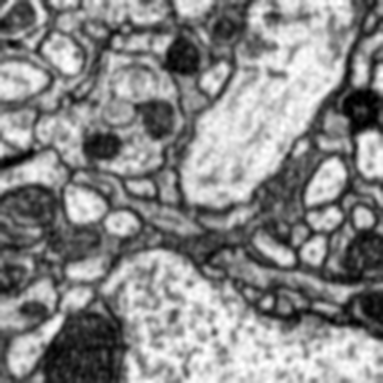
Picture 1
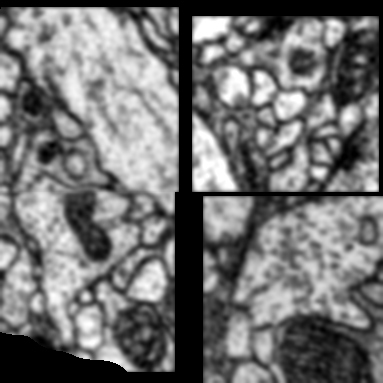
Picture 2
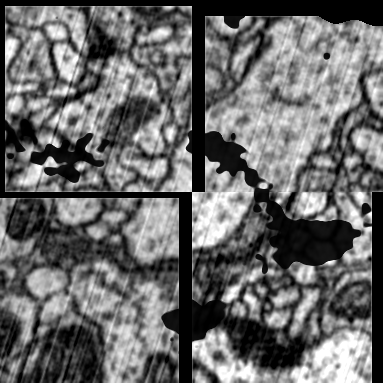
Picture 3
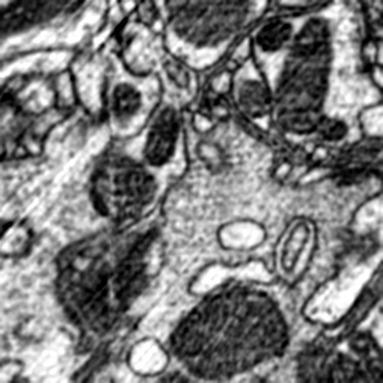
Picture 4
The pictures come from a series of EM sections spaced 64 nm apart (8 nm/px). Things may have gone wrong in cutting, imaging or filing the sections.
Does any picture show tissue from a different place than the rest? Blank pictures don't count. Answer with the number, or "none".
4

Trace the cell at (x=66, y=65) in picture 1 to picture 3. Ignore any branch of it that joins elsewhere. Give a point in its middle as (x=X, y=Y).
(x=70, y=66)

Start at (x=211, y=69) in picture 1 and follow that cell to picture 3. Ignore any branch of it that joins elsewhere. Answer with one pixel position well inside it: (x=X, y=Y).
(x=243, y=54)

